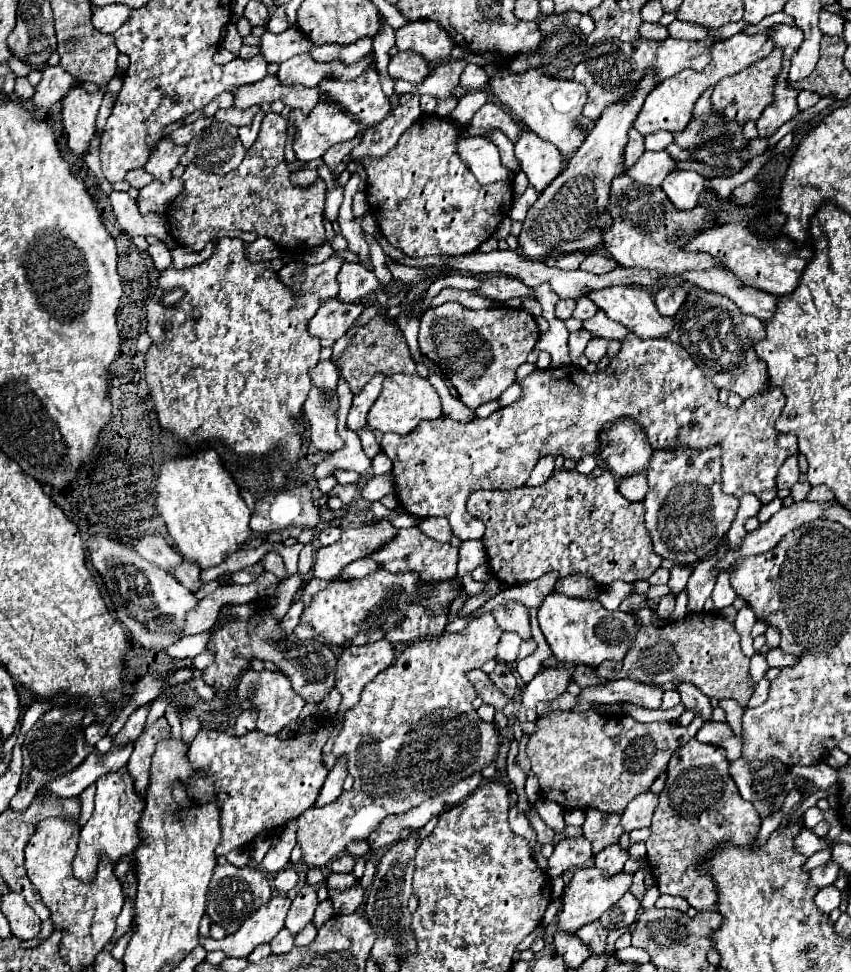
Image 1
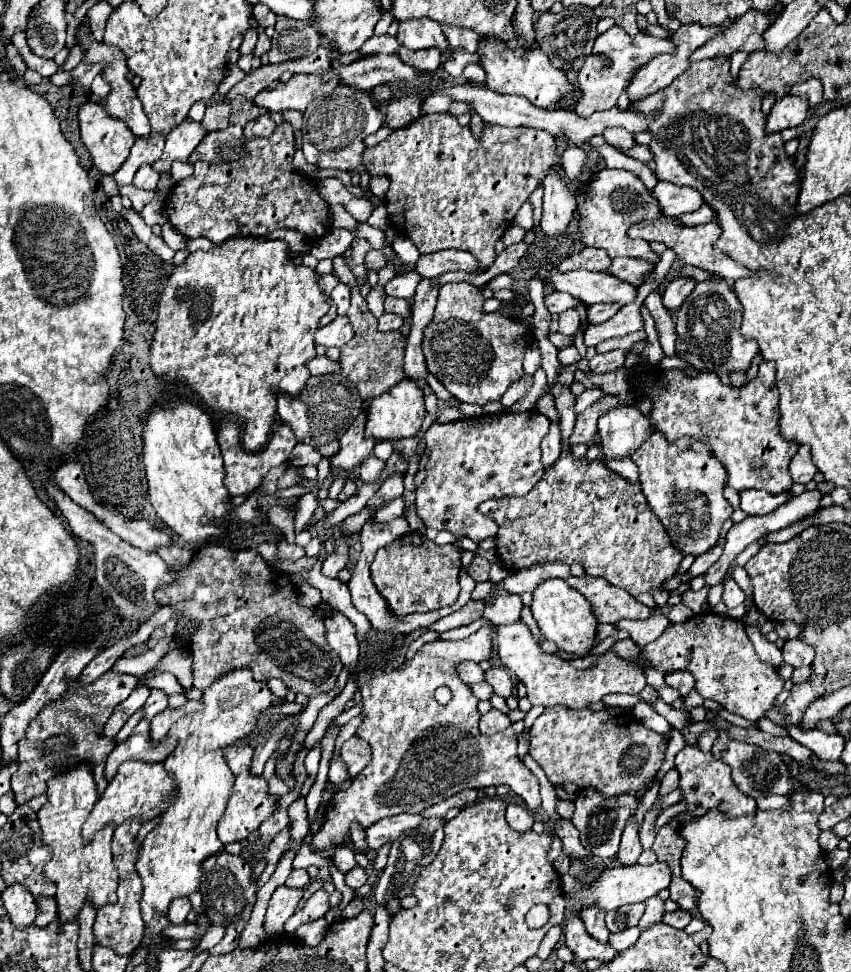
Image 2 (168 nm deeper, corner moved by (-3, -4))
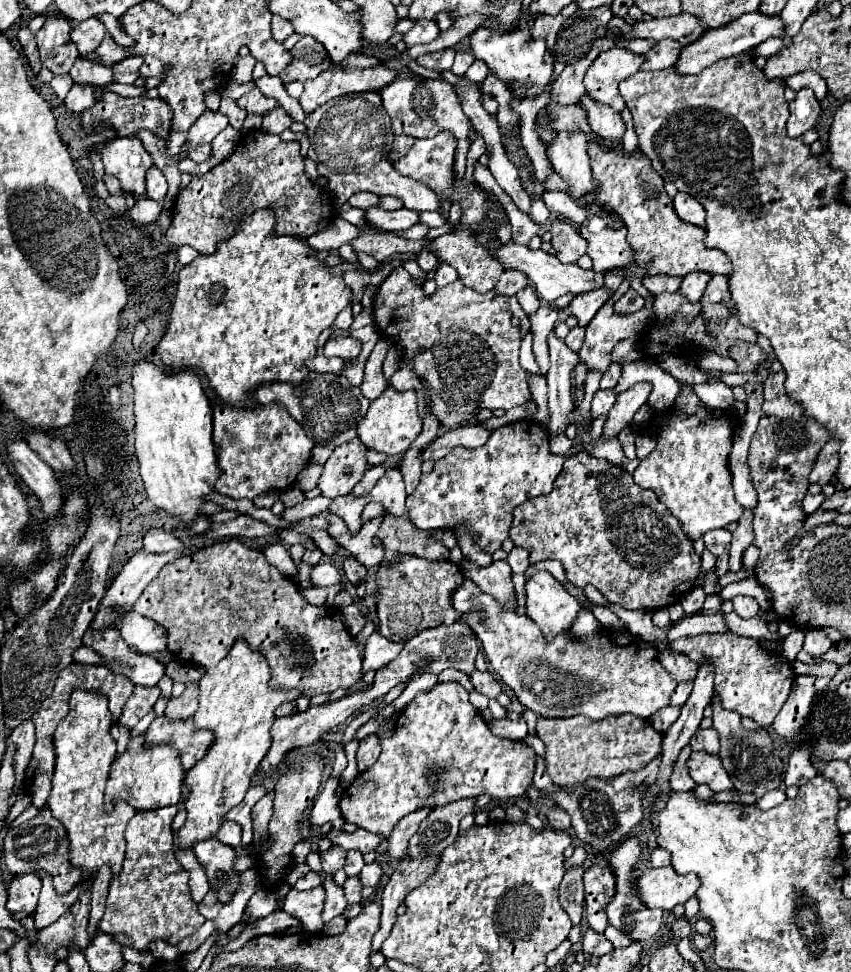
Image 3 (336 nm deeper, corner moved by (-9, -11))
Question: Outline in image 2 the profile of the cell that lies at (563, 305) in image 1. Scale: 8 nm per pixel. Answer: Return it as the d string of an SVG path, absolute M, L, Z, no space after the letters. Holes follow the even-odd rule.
M567 309L559 315L559 331L563 335L573 335L579 329L579 313L575 309Z

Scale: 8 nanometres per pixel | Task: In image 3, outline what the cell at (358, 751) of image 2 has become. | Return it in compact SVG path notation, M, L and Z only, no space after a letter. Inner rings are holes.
M371 734L371 736L365 736L361 740L361 746L359 746L359 752L357 752L357 764L359 764L359 772L365 772L369 770L377 758L381 754L381 742L379 742L379 736L377 734Z

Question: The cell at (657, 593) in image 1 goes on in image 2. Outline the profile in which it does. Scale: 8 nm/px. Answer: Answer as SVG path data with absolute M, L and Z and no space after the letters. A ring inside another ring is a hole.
M703 587L701 591L687 589L681 593L681 603L687 605L689 609L693 609L693 613L699 613L699 611L703 611L703 605L707 603L707 591L709 591L709 587Z

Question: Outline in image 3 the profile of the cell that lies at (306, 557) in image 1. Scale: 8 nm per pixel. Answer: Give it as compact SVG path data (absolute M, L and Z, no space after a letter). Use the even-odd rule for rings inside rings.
M271 544L265 548L265 556L267 560L285 576L295 576L297 574L297 566L293 564L289 550L283 544Z

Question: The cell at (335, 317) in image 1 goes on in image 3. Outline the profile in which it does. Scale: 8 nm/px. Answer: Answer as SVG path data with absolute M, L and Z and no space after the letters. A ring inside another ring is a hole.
M331 336L323 348L325 356L339 356L345 360L357 358L361 352L361 342L353 340L351 336Z

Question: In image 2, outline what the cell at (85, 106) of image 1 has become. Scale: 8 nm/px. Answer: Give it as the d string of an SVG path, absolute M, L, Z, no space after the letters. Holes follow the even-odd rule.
M85 103L79 109L79 129L81 141L91 153L95 167L113 175L131 151L133 133L129 127L111 117L103 105Z

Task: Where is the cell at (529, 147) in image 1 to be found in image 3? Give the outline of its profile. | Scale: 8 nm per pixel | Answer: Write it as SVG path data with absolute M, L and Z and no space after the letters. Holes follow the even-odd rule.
M553 220L551 224L551 246L557 250L557 258L563 264L577 264L587 250L587 242L567 220Z

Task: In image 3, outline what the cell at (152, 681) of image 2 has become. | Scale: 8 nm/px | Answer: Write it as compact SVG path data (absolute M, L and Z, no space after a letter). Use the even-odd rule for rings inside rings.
M87 628L83 644L101 656L101 666L109 668L113 674L123 674L133 684L155 686L165 674L165 666L153 656L129 648L117 628L103 628L101 632Z

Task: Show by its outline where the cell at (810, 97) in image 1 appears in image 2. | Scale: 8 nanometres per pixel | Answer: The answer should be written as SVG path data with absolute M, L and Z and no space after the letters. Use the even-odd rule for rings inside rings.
M809 79L809 81L803 81L803 83L799 83L799 85L795 85L793 89L791 89L791 93L793 95L805 95L807 97L807 101L809 101L809 107L815 107L817 103L821 103L823 101L823 87L821 87L821 83L819 83L819 79Z

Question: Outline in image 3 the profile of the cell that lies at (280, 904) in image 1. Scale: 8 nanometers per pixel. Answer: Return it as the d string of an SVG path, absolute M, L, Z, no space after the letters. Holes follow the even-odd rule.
M317 886L313 890L305 890L305 892L291 888L291 892L285 896L283 910L289 912L293 918L301 920L303 926L309 926L309 932L317 934L325 926L321 920L323 902L325 902L323 886Z

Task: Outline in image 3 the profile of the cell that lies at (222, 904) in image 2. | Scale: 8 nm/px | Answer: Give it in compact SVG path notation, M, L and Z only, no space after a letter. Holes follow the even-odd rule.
M203 840L201 844L193 844L193 852L199 864L203 864L211 888L217 890L219 902L227 904L239 886L239 874L233 872L235 850L219 840Z

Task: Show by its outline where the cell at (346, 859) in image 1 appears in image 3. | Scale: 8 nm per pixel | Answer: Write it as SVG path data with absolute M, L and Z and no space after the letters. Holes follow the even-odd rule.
M349 850L347 852L347 862L345 862L345 872L347 872L347 876L355 876L355 874L359 874L361 872L361 868L363 868L363 854L361 852L357 852L357 850Z

